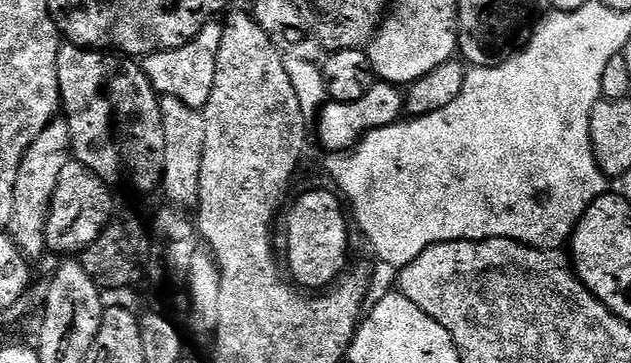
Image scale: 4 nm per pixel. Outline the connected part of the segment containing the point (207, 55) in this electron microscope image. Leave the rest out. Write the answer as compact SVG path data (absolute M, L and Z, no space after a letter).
M210 20L185 46L174 50L156 50L153 54L144 55L145 75L158 95L178 98L183 100L183 104L204 111L215 82L215 60L219 50L221 27L220 21Z

